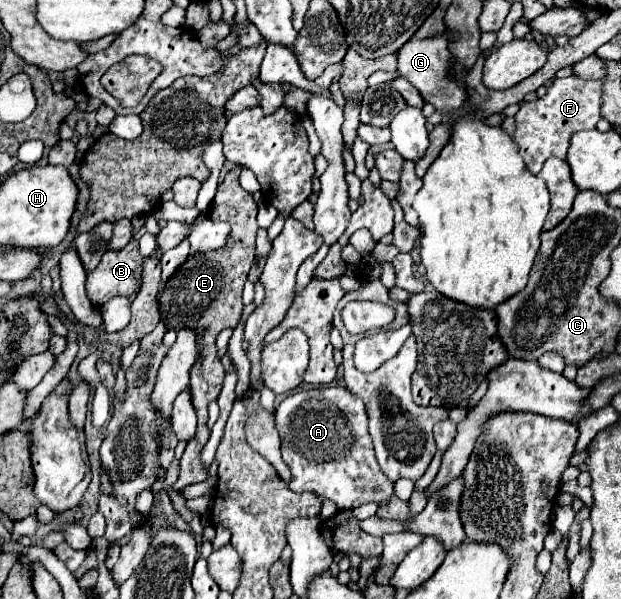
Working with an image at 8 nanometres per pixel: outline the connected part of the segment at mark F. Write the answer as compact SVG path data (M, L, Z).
M574 74L568 78L554 78L544 98L522 102L518 114L514 116L516 132L512 138L518 142L526 168L532 174L538 174L548 158L556 156L564 160L570 136L580 130L594 130L602 118L600 108L602 108L602 80L584 80Z

